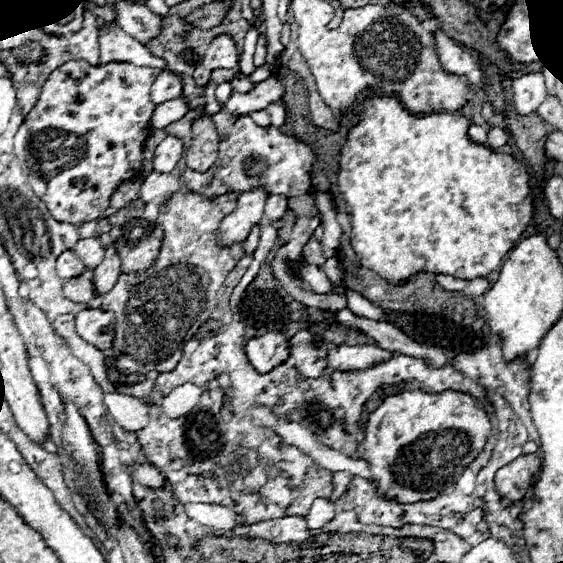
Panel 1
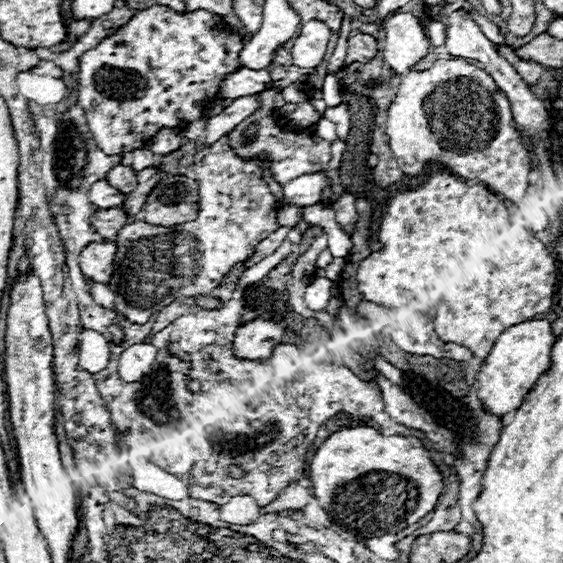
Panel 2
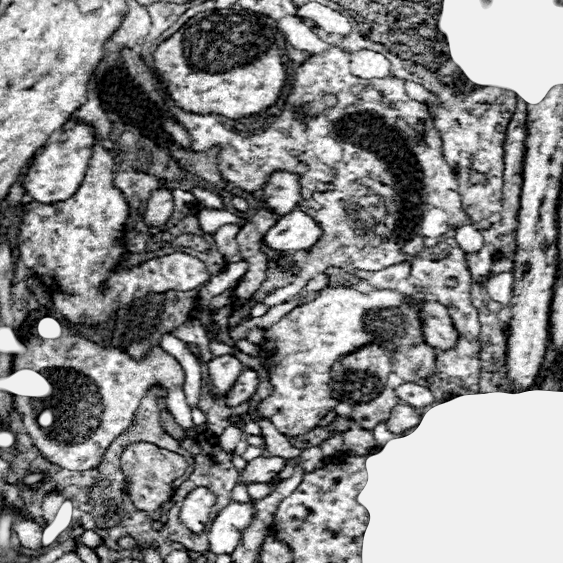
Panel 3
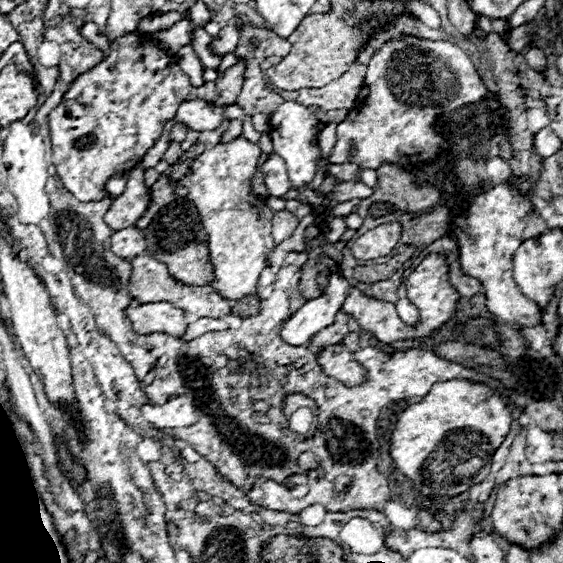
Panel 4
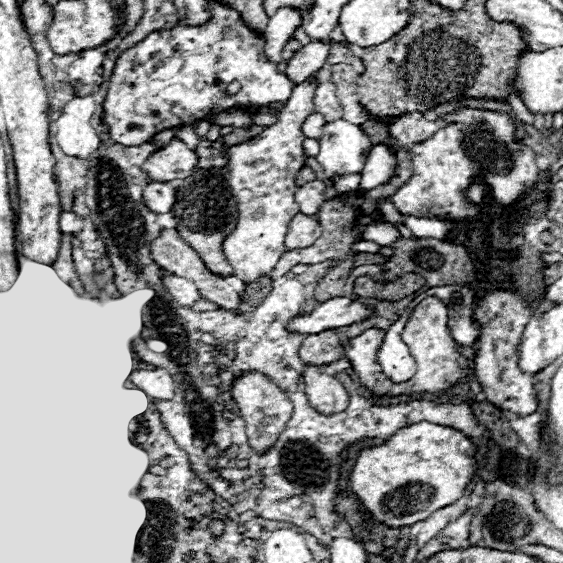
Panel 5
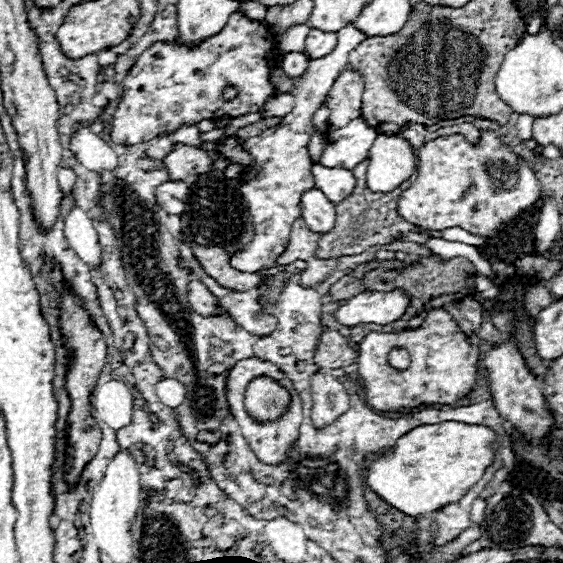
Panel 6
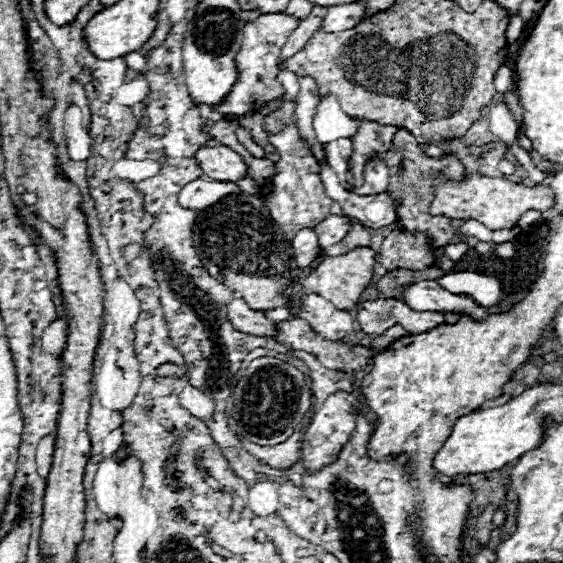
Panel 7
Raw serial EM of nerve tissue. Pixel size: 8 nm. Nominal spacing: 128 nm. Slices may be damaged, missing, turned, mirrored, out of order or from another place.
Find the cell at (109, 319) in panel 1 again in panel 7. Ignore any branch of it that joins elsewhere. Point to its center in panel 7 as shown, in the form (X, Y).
(245, 319)

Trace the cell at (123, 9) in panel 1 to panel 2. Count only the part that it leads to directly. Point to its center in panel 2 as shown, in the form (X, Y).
(249, 6)

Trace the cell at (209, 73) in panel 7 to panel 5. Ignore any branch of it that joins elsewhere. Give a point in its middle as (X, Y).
(192, 8)

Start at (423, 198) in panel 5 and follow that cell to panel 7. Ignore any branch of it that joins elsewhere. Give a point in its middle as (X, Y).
(496, 202)

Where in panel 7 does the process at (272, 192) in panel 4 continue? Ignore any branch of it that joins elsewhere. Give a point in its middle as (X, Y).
(333, 231)

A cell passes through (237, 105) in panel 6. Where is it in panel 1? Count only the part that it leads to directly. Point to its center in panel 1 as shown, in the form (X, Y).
(85, 137)

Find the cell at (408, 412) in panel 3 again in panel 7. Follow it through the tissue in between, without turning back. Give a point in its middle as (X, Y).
(221, 163)

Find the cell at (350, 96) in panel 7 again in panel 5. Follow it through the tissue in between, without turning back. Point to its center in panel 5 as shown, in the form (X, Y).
(444, 55)

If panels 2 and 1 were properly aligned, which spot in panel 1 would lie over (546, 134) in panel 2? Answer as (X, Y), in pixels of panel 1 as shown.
(476, 43)

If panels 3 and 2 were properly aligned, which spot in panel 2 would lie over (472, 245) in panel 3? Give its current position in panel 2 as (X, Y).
(97, 356)

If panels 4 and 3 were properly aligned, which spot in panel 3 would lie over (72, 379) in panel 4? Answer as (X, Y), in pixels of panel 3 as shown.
(512, 296)

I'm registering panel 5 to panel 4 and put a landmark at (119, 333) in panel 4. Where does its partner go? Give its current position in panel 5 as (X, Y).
(111, 281)

